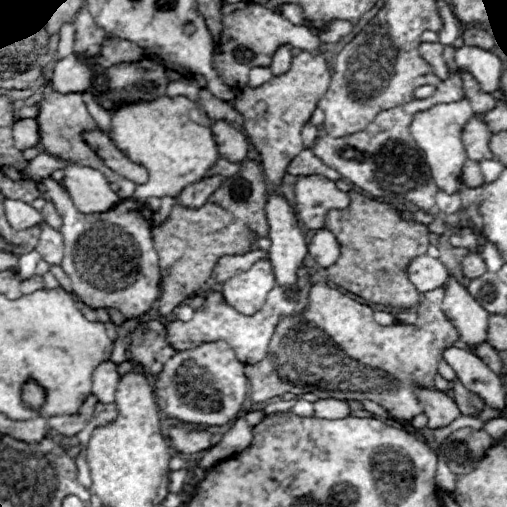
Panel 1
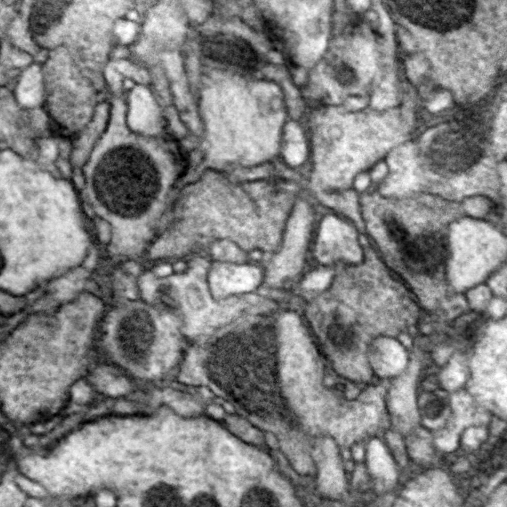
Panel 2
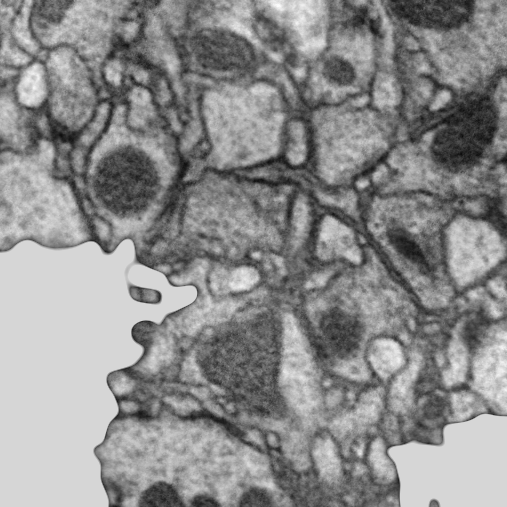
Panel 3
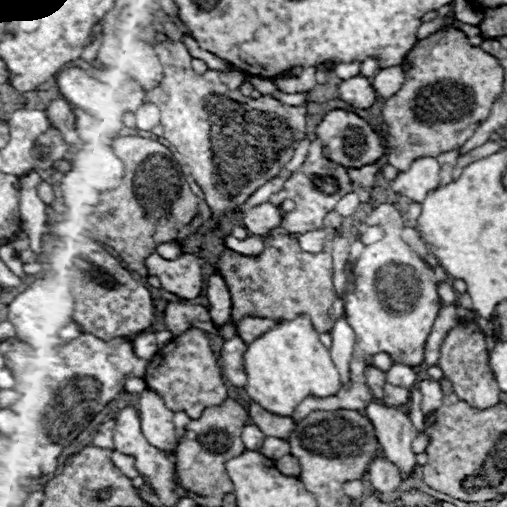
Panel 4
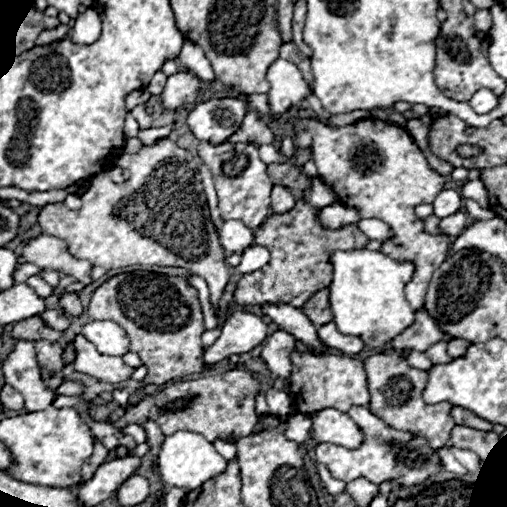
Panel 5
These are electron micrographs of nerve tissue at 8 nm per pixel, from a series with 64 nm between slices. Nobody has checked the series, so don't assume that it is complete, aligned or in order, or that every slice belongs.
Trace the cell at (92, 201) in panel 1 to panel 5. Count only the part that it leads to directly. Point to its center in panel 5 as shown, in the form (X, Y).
(446, 202)

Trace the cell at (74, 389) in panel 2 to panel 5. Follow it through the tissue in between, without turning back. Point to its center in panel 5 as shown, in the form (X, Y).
(189, 57)

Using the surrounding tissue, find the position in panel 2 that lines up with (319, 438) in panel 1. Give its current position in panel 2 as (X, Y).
(214, 445)

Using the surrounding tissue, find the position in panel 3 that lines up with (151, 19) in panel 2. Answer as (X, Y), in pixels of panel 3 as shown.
(151, 19)

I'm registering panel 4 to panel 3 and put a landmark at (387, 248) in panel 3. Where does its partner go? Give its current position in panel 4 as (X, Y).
(126, 277)

